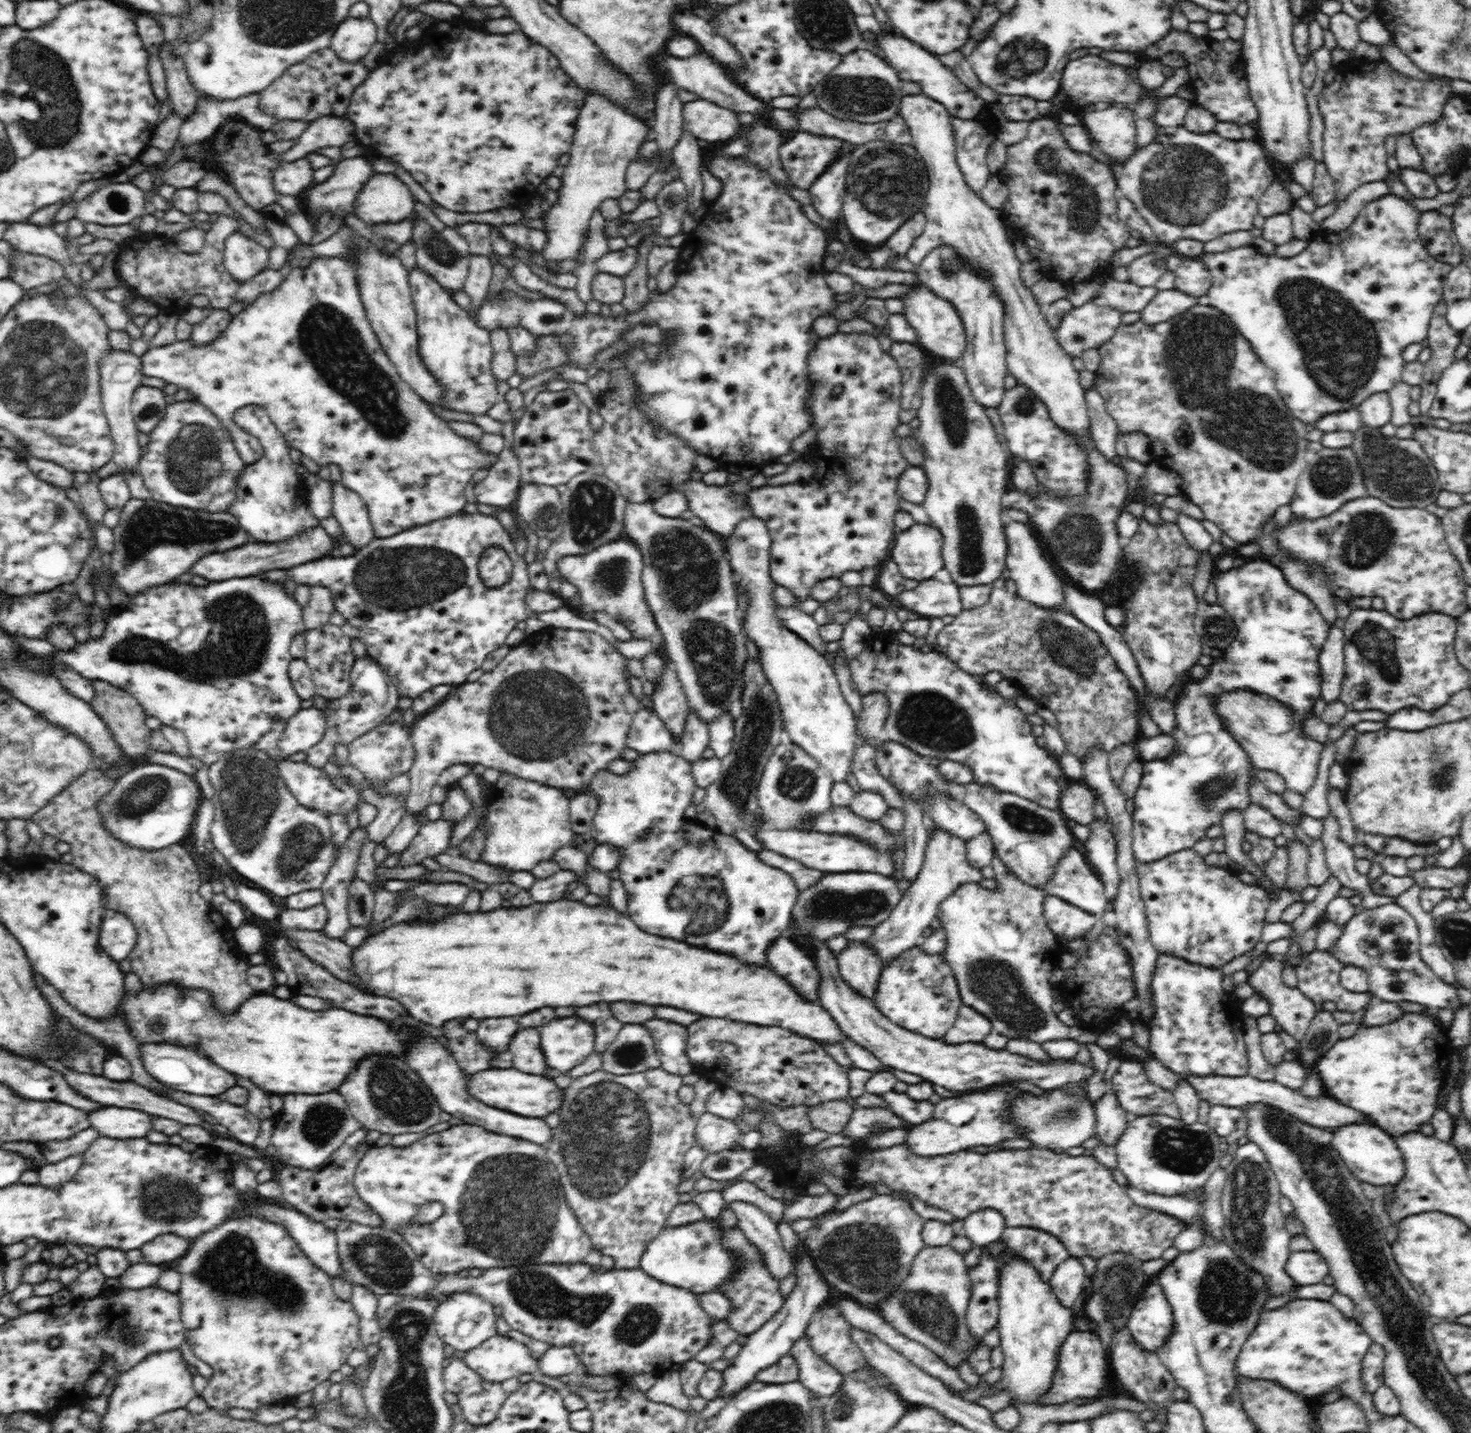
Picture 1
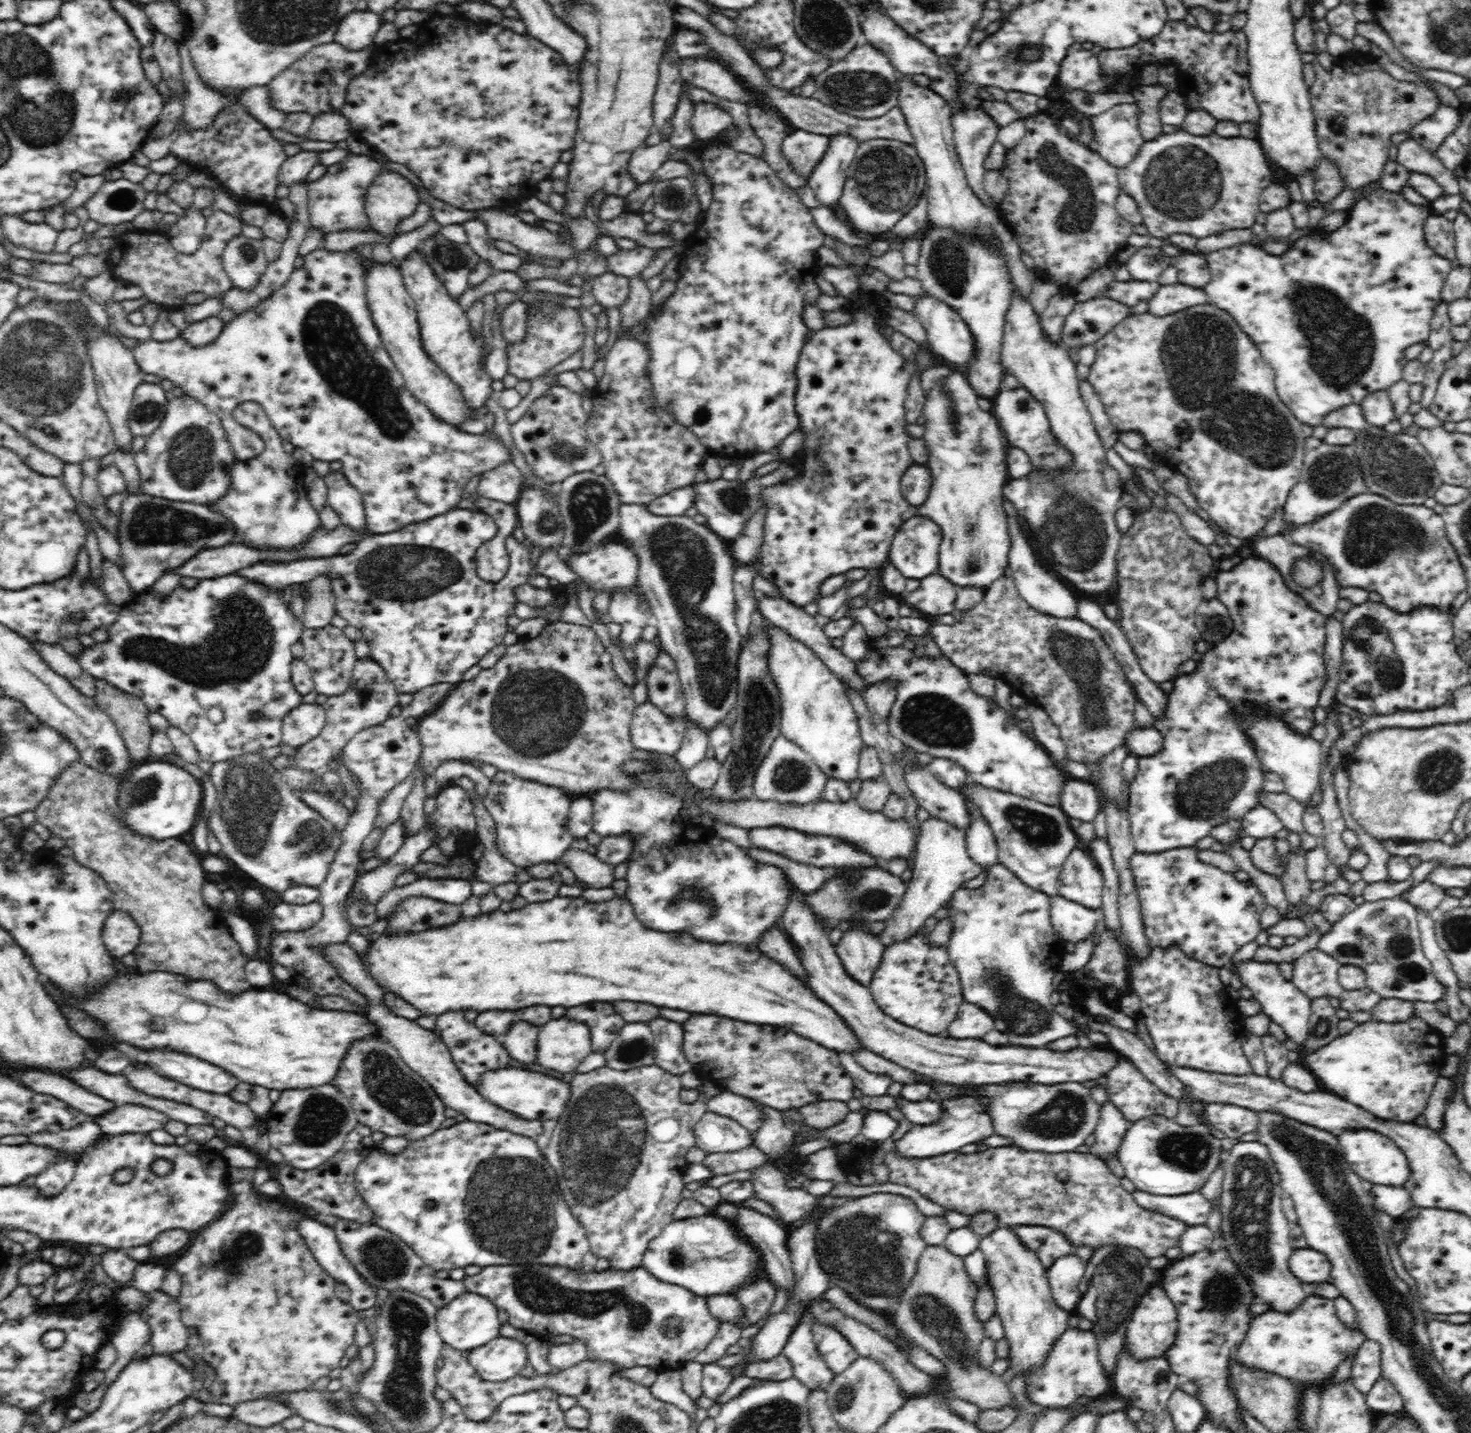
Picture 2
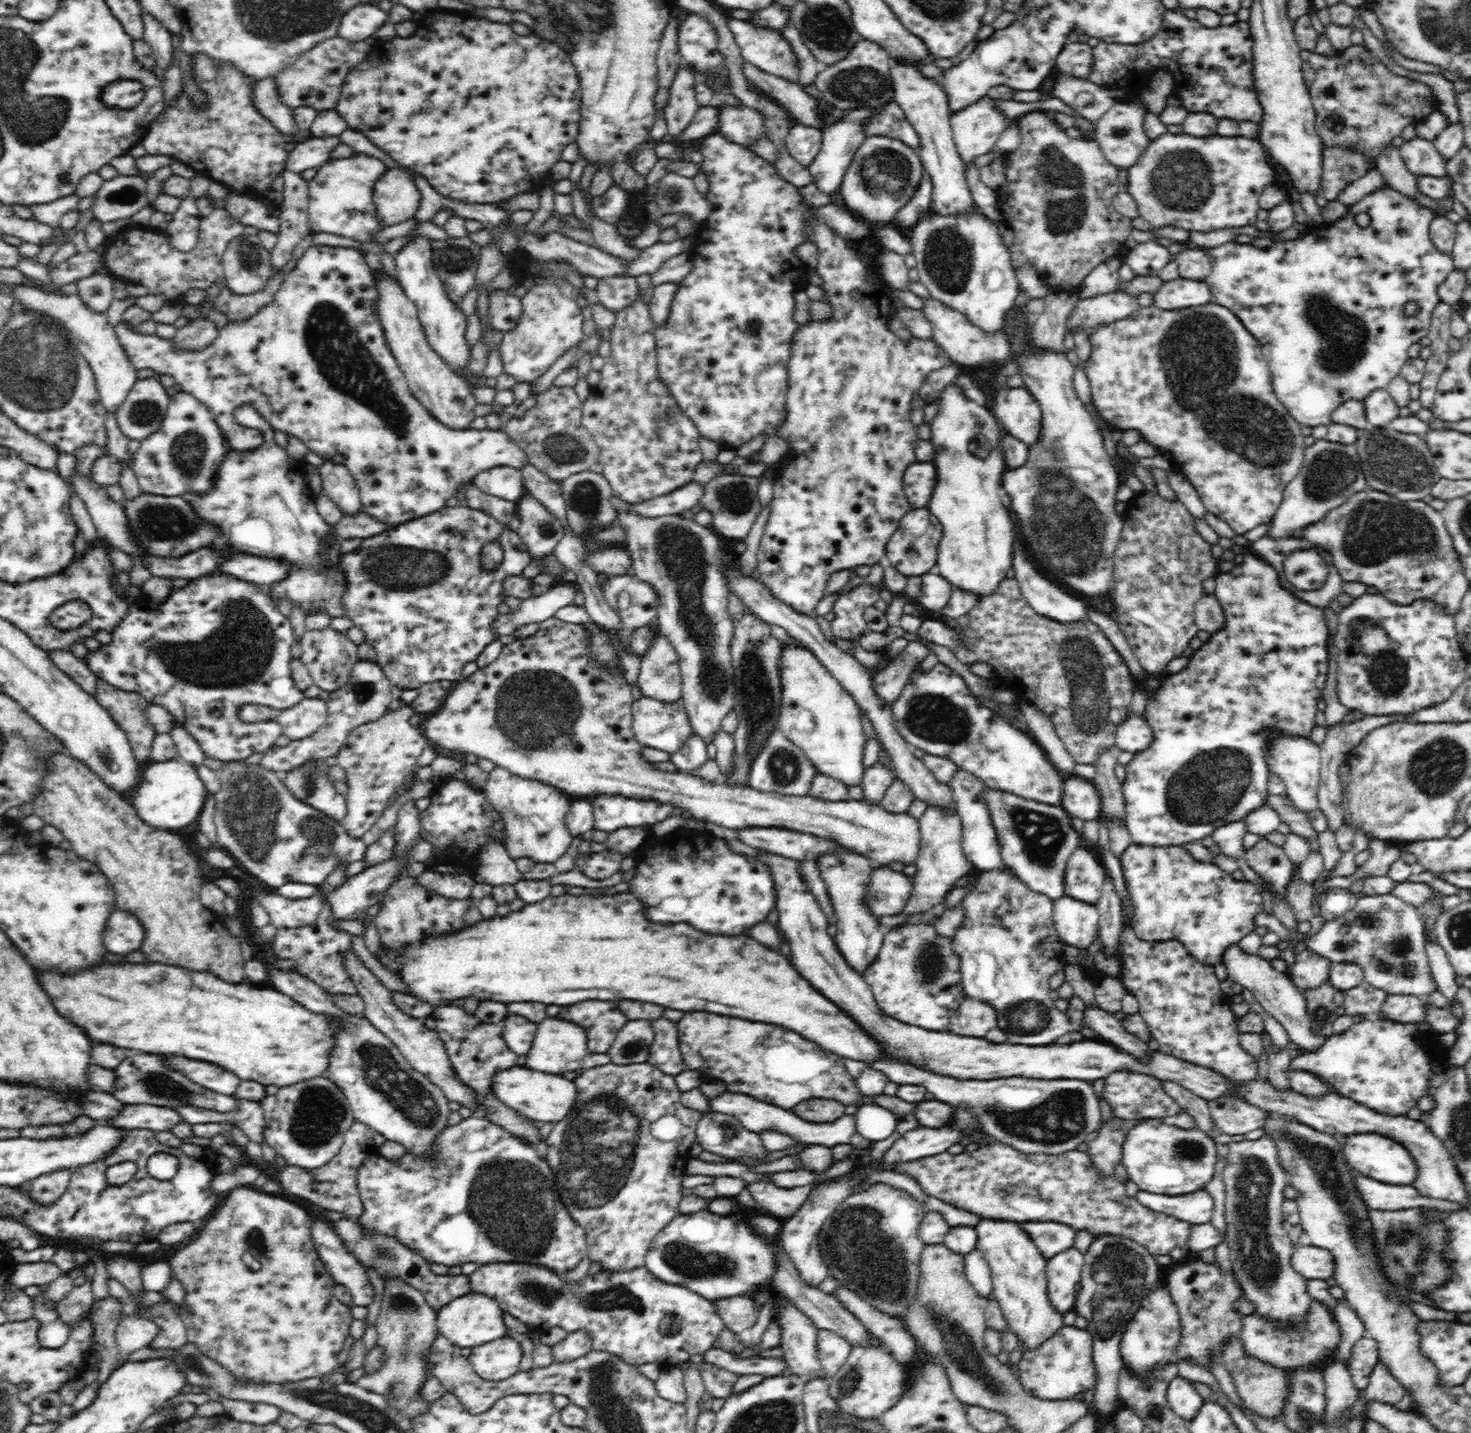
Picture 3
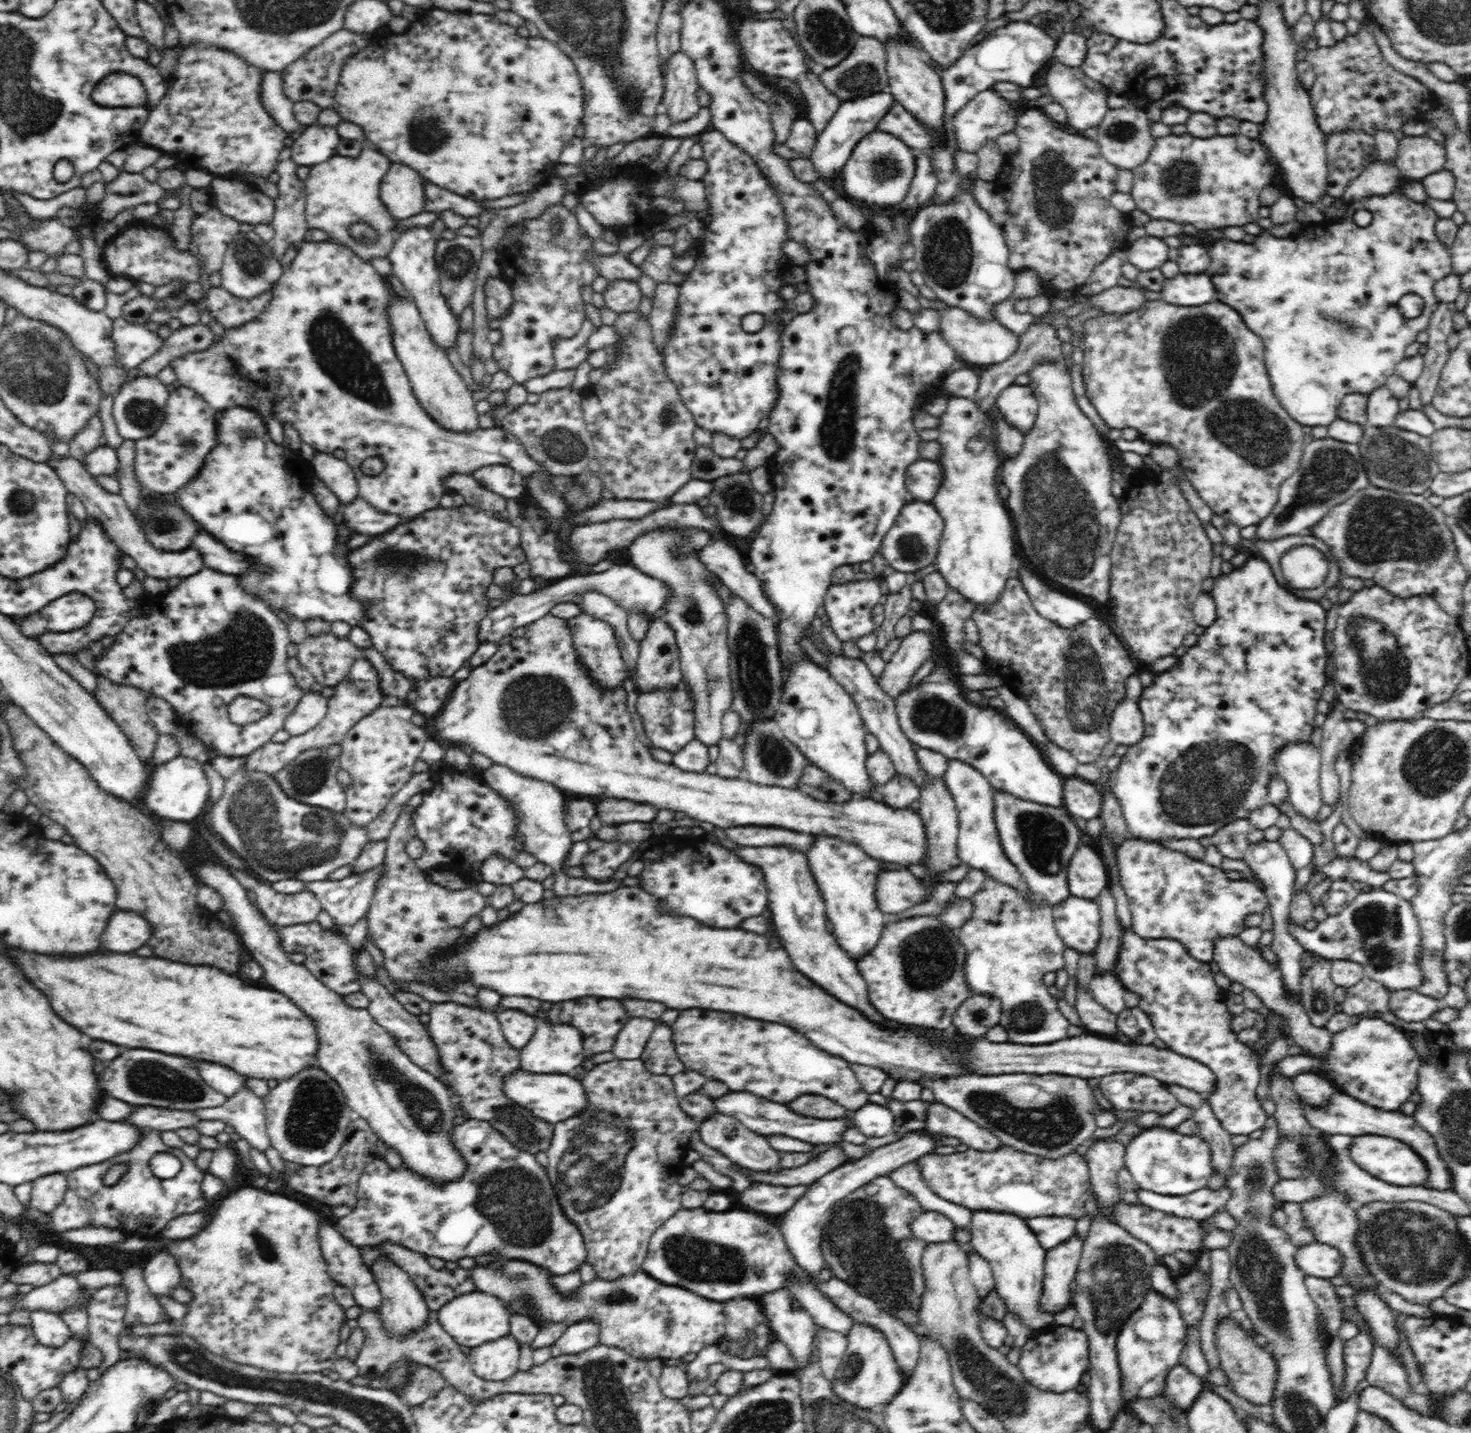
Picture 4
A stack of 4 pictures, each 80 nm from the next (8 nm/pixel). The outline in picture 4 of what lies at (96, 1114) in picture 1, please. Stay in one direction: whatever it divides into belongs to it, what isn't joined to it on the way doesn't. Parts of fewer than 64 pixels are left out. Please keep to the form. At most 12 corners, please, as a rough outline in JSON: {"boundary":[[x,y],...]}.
{"boundary":[[138,1106],[128,1122],[164,1132],[195,1128],[186,1110]]}

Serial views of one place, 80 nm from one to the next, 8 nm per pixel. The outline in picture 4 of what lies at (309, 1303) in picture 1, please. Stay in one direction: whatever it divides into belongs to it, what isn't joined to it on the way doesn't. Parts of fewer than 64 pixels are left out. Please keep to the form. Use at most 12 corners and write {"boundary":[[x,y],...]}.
{"boundary":[[232,1189],[164,1246],[182,1334],[268,1372],[333,1368],[345,1308],[320,1216]]}

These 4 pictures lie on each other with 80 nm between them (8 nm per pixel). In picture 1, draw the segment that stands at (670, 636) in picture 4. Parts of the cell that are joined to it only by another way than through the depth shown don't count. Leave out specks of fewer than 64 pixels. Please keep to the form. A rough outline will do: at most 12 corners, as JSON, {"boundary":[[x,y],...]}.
{"boundary":[[665,658],[652,698],[655,713],[680,742],[689,715],[677,672]]}

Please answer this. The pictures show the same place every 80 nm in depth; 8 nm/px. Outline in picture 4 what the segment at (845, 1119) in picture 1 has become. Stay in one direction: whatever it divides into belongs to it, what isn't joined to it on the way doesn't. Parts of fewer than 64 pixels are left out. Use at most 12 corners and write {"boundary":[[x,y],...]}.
{"boundary":[[805,1095],[786,1105],[795,1114],[835,1120],[846,1109],[824,1096]]}

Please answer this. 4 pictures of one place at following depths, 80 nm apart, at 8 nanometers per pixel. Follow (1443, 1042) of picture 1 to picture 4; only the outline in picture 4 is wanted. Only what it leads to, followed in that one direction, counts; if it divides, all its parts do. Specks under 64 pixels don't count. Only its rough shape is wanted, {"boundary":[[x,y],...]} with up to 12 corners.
{"boundary":[[1358,1020],[1331,1033],[1325,1055],[1272,1065],[1320,1073],[1384,1111],[1417,1092],[1422,1059],[1402,1028]]}

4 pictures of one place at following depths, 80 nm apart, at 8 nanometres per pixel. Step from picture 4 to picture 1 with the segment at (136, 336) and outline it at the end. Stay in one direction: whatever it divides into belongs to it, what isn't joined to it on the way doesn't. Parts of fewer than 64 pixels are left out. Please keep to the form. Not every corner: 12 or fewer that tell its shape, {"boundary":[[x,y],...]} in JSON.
{"boundary":[[350,258],[297,265],[212,342],[151,346],[244,463],[234,412],[337,464],[374,534],[458,514],[499,454],[380,347]]}

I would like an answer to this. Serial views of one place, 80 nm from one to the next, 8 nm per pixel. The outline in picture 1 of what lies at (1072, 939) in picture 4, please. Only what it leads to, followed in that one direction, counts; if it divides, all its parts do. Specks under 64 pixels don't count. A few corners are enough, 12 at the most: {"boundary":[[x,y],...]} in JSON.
{"boundary":[[1049,894],[1048,928],[1067,942],[1084,937],[1097,915]]}

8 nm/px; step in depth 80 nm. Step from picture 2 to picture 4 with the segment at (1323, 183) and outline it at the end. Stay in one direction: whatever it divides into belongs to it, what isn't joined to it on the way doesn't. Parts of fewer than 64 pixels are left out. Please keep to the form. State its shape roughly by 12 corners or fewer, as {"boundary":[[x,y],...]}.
{"boundary":[[1348,130],[1327,137],[1326,193],[1378,158],[1374,136]]}

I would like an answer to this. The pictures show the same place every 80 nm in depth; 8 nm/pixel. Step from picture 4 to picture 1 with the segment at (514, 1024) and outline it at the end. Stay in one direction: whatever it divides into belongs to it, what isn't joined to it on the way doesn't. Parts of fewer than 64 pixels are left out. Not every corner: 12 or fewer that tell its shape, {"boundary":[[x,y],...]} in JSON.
{"boundary":[[534,1028],[514,1034],[507,1056],[514,1068],[546,1076],[549,1066]]}

